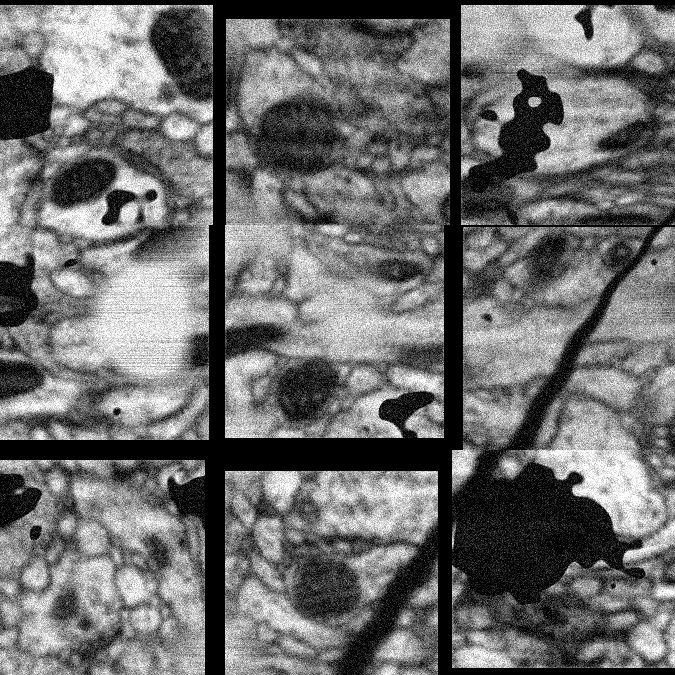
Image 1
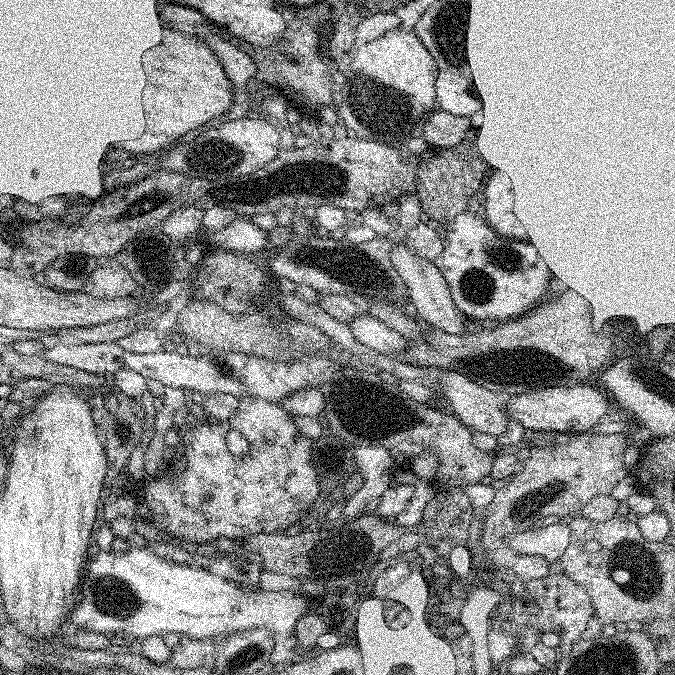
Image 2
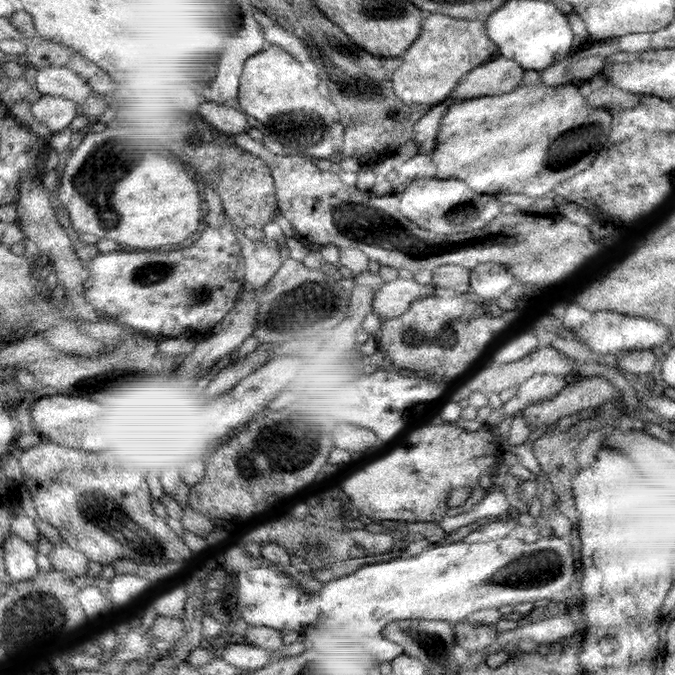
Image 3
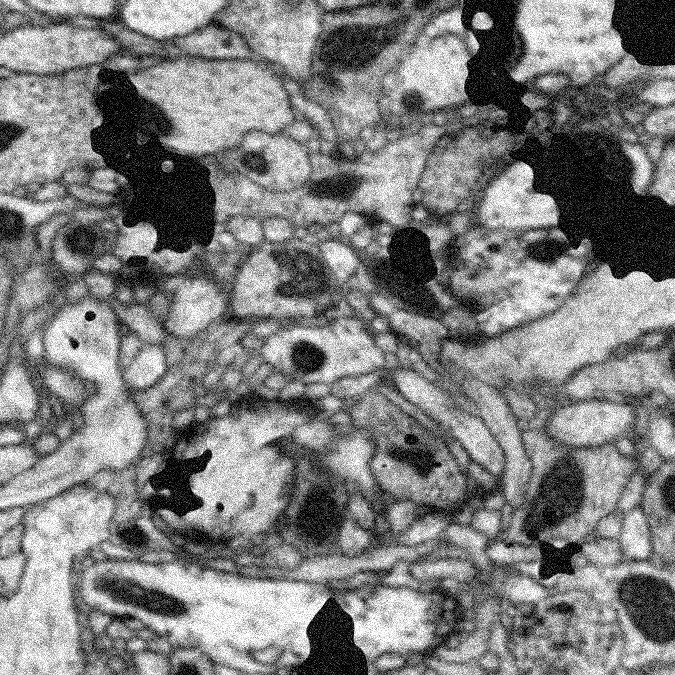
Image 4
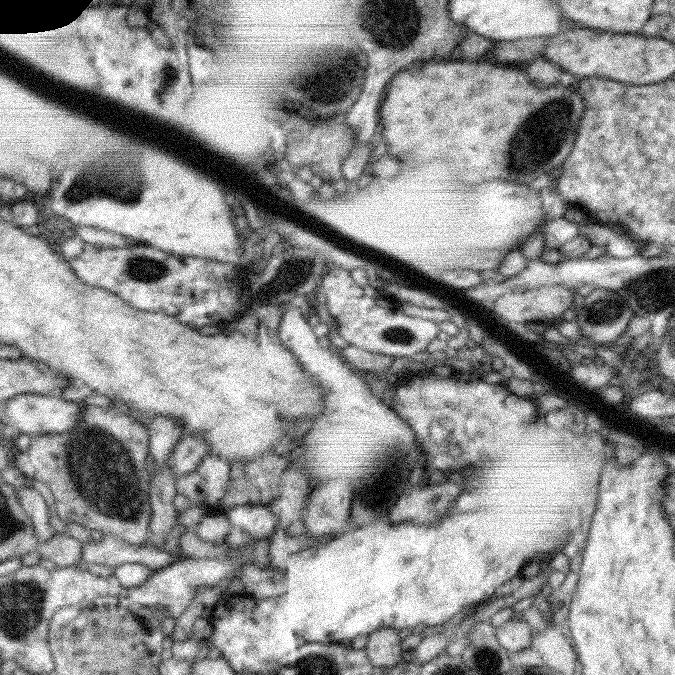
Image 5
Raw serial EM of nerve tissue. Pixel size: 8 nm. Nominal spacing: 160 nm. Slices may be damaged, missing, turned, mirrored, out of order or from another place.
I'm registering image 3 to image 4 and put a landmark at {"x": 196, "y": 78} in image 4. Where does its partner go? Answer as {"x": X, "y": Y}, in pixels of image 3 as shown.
{"x": 504, "y": 117}

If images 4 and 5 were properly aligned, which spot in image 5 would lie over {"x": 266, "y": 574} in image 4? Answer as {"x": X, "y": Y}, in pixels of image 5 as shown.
{"x": 418, "y": 512}

